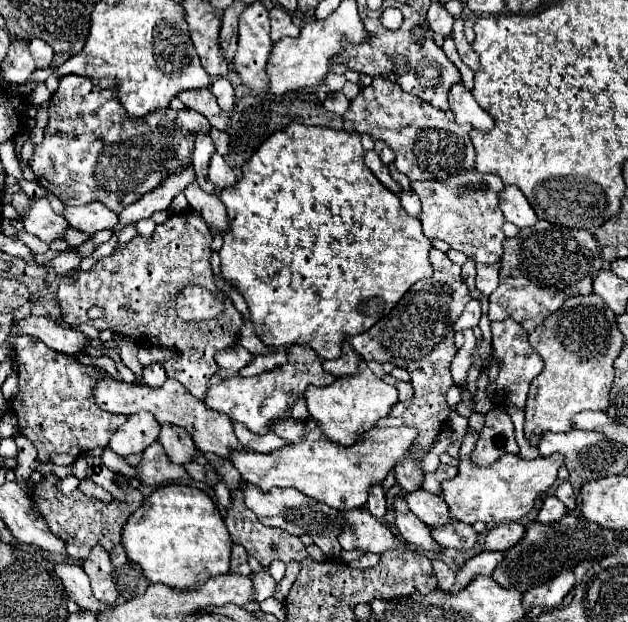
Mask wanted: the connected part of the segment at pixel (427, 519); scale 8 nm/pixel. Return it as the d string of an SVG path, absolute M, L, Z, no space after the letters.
M422 488L408 492L406 502L408 502L410 510L428 526L436 528L436 526L452 522L452 514L450 514L446 502L440 496L434 496Z

